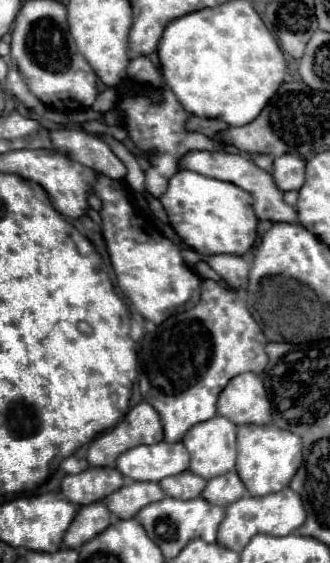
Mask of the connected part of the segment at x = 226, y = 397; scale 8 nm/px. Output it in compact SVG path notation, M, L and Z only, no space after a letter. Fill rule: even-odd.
M242 373L234 377L218 399L218 415L234 421L236 425L268 425L270 401L266 397L264 383L254 373Z

